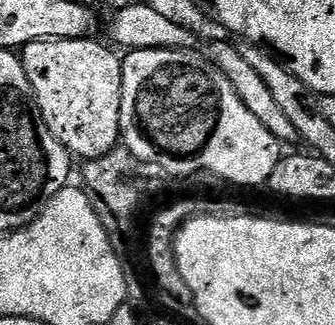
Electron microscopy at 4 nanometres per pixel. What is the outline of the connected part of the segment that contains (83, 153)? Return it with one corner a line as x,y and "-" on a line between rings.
90,37
87,39
44,39
43,41
35,41
28,43
26,47
20,48
19,58
23,69
27,73
27,81
31,81
31,89
33,96
37,98
39,105
39,113
43,117
43,121
47,125
47,129
51,129
51,133
55,137
55,141
62,143
69,150
70,156
81,158
81,161
90,159
98,159
103,157
108,151
112,151
118,146
121,138
121,65
123,62
122,56
112,46
104,47
101,43
96,43
96,38

